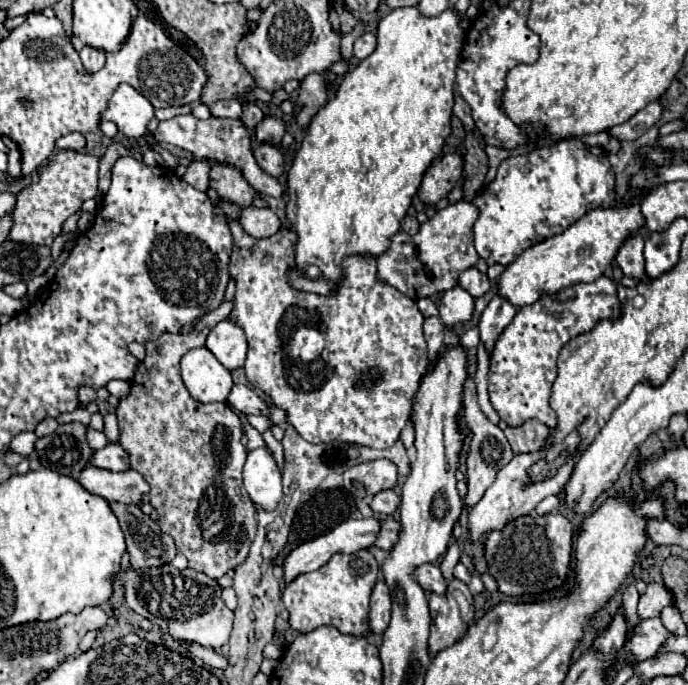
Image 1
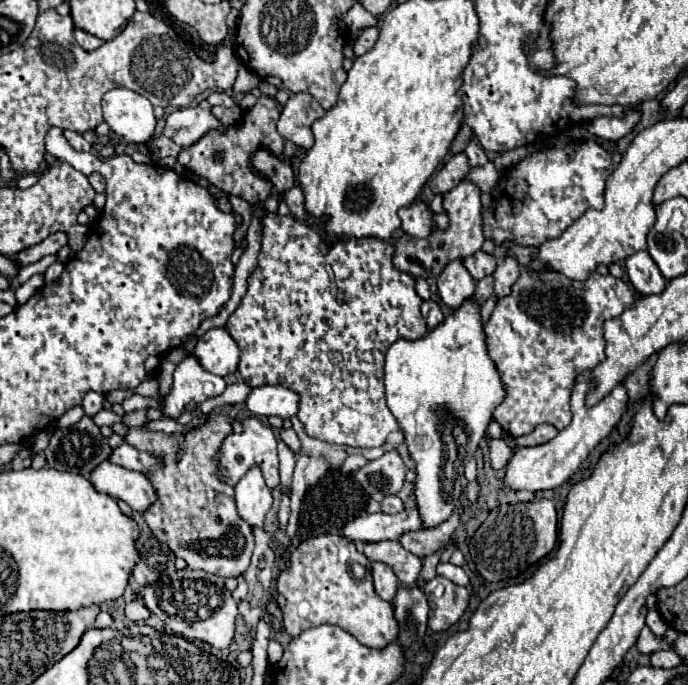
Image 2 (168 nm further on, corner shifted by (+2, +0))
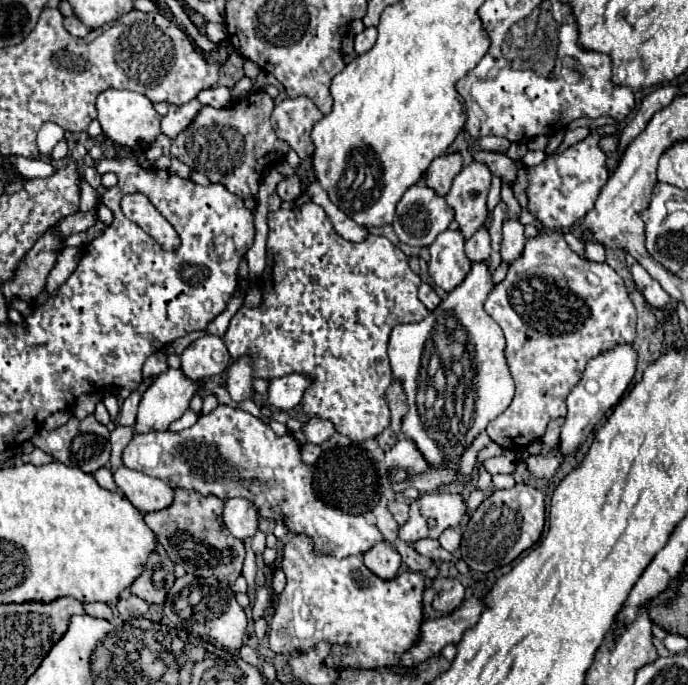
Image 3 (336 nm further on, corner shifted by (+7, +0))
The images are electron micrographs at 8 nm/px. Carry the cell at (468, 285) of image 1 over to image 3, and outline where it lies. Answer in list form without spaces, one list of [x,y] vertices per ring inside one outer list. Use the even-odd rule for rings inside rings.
[[[480,227],[466,241],[466,255],[470,261],[486,261],[490,257],[490,235],[486,227]]]

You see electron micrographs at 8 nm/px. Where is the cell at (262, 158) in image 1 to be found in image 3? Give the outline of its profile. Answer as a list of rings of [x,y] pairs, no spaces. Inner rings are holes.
[[[292,175],[292,177],[286,177],[284,181],[280,181],[276,187],[276,193],[280,195],[282,201],[294,201],[302,193],[302,183],[300,183],[298,175]]]

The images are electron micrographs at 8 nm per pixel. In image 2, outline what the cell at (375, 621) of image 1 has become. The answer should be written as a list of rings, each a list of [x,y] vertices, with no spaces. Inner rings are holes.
[[[373,563],[373,585],[375,585],[375,593],[385,599],[385,601],[391,601],[395,591],[397,591],[397,577],[395,573],[387,567],[387,565],[381,565],[381,563]]]

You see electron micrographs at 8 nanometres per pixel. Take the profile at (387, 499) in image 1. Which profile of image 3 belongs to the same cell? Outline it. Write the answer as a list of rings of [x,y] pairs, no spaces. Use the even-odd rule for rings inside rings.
[[[392,501],[390,503],[390,511],[394,515],[394,519],[402,525],[408,521],[408,503],[398,503],[398,501]]]

